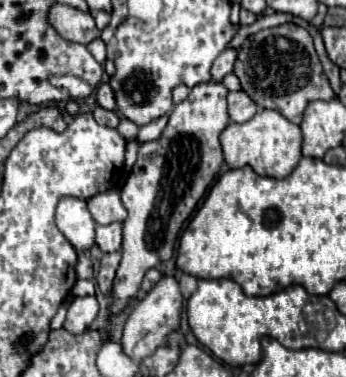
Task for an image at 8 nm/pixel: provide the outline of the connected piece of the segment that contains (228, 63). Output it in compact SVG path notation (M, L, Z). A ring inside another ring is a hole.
M230 47L224 49L224 51L216 57L216 61L214 61L214 65L212 65L212 79L214 79L214 81L222 81L224 75L232 73L236 57L238 57L238 49L230 49Z

